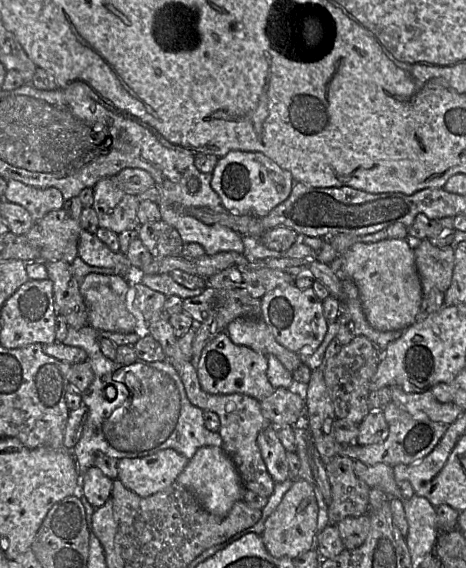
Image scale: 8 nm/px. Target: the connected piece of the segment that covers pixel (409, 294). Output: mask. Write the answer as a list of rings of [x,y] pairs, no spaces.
[[[390,239],[375,243],[355,243],[330,265],[338,275],[354,282],[359,291],[364,315],[377,331],[405,330],[416,321],[423,290],[416,268],[414,241]]]

